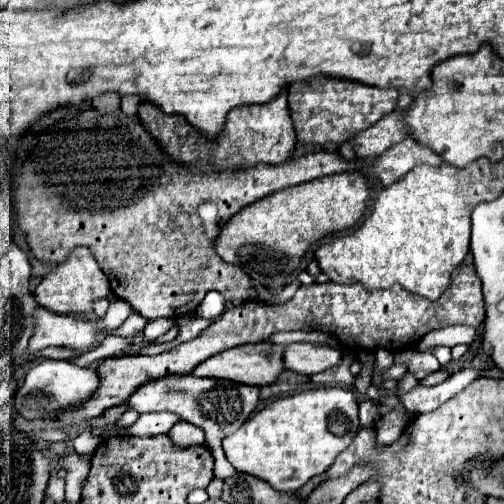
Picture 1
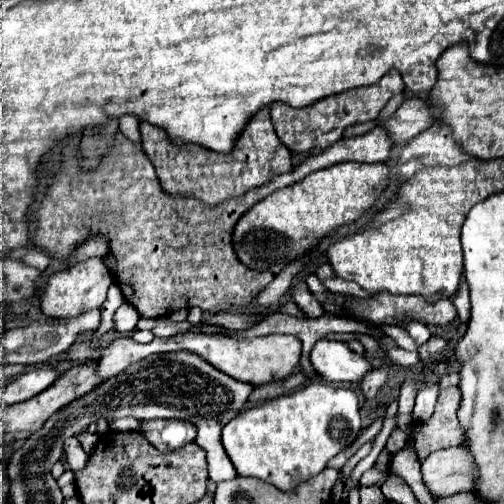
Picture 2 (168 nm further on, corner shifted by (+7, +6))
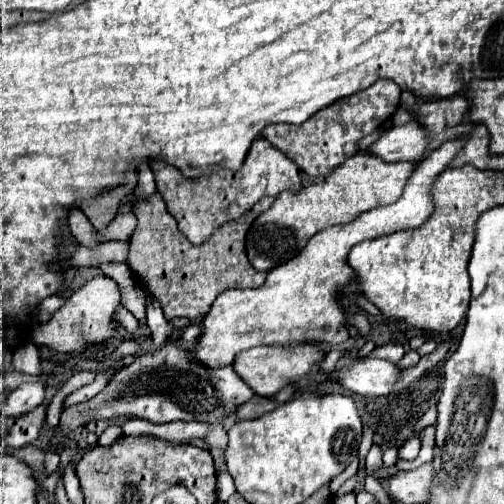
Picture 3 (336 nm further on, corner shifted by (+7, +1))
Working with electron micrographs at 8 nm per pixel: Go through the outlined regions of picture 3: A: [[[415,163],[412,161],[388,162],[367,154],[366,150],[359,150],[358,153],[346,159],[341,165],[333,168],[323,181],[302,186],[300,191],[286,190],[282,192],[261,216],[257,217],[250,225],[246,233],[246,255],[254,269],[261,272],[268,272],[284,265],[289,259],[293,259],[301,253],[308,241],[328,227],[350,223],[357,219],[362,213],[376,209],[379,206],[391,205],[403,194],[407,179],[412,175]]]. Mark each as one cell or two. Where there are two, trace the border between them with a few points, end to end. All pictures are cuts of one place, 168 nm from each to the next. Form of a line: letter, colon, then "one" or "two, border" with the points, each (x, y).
A: one

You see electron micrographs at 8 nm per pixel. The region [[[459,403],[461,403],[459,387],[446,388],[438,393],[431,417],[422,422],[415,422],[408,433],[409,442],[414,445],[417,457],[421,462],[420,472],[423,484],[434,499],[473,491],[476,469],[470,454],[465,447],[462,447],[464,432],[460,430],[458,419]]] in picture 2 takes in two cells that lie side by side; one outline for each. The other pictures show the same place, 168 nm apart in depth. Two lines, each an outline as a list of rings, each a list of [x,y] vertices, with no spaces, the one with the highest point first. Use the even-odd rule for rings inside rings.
[[[459,387],[446,388],[438,393],[431,417],[412,425],[408,438],[420,462],[436,450],[460,446],[464,442],[464,432],[460,430],[458,419],[459,403]]]
[[[462,445],[432,452],[420,463],[420,472],[434,499],[473,491],[476,469]]]

